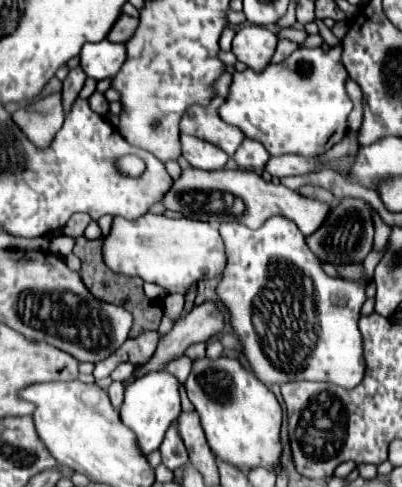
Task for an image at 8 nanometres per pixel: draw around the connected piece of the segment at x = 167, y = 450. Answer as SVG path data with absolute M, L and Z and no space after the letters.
M175 424L167 430L163 444L159 446L161 452L161 464L167 466L169 470L177 470L179 466L185 466L189 462L187 448L183 446L183 440L175 428Z

